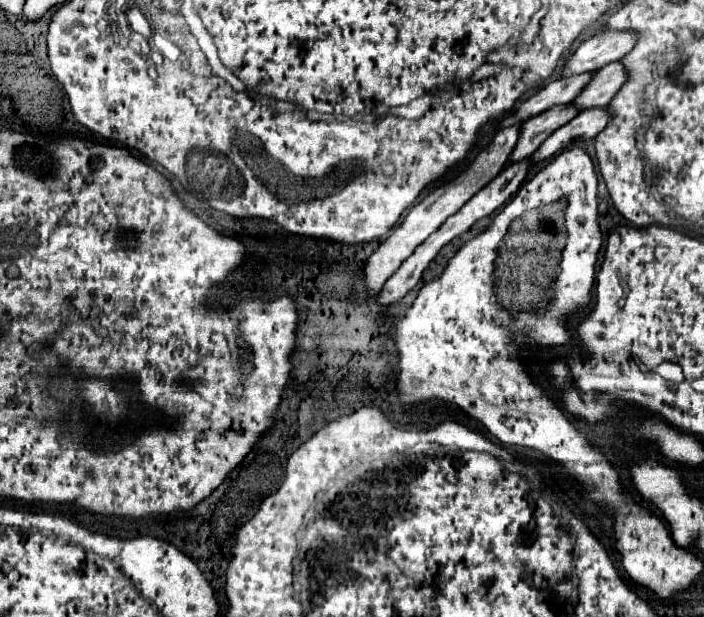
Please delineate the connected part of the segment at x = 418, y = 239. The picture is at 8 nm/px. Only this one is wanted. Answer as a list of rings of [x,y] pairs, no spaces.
[[[514,123],[514,125],[510,125],[510,127],[500,129],[500,131],[494,135],[492,143],[486,147],[486,151],[480,151],[478,157],[474,159],[474,163],[472,163],[464,173],[460,173],[458,177],[454,177],[454,179],[448,181],[446,185],[438,187],[438,189],[432,191],[424,201],[420,201],[418,205],[414,205],[414,207],[410,209],[410,213],[406,215],[406,219],[402,221],[402,225],[396,227],[396,229],[390,233],[390,237],[370,255],[370,259],[368,259],[366,267],[364,267],[366,281],[368,281],[368,293],[370,293],[370,295],[378,293],[378,291],[384,287],[386,279],[402,265],[404,259],[408,259],[408,257],[412,255],[412,251],[414,251],[418,245],[422,245],[422,243],[428,239],[428,235],[432,235],[434,231],[438,231],[438,227],[440,227],[450,215],[454,215],[472,195],[476,195],[488,181],[492,181],[492,177],[496,177],[496,175],[504,169],[504,165],[508,163],[510,153],[514,151],[514,147],[516,147],[516,143],[518,143],[520,127],[522,127],[522,123]]]

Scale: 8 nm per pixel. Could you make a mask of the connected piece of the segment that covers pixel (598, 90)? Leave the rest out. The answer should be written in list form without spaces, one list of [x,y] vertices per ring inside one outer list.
[[[620,61],[608,63],[606,67],[596,71],[594,79],[588,83],[588,87],[580,93],[580,97],[574,103],[580,109],[598,107],[598,105],[606,107],[614,99],[614,95],[624,87],[624,83],[630,79],[630,73],[626,71],[628,69]]]

